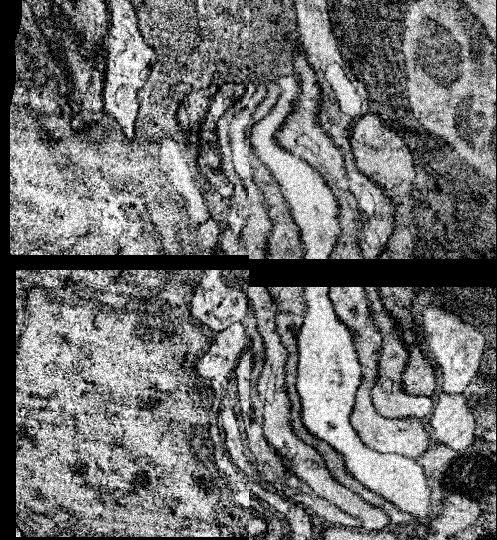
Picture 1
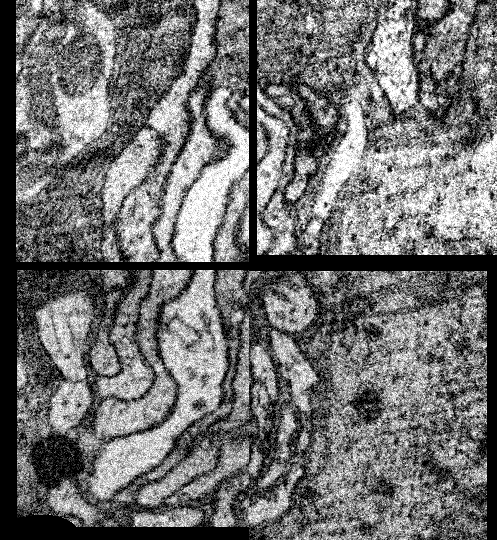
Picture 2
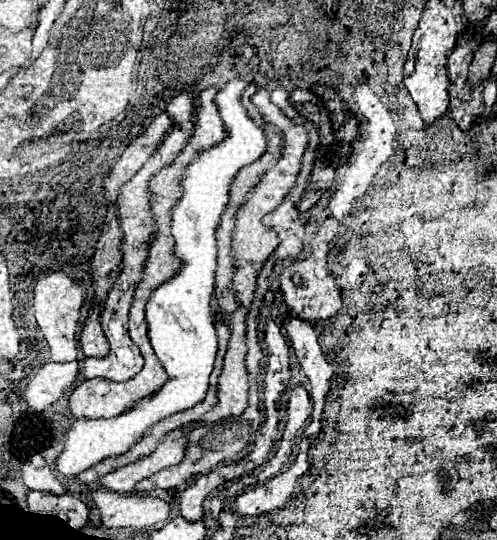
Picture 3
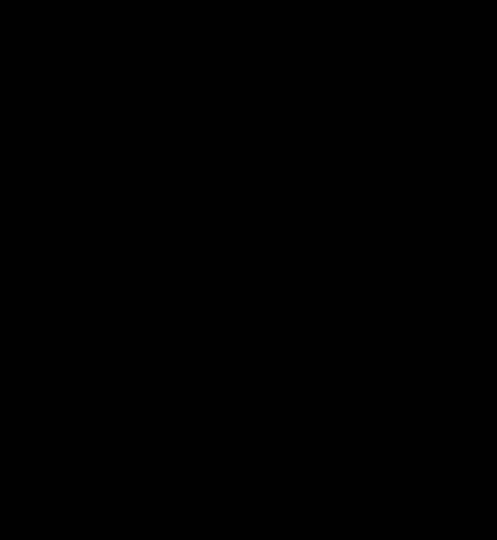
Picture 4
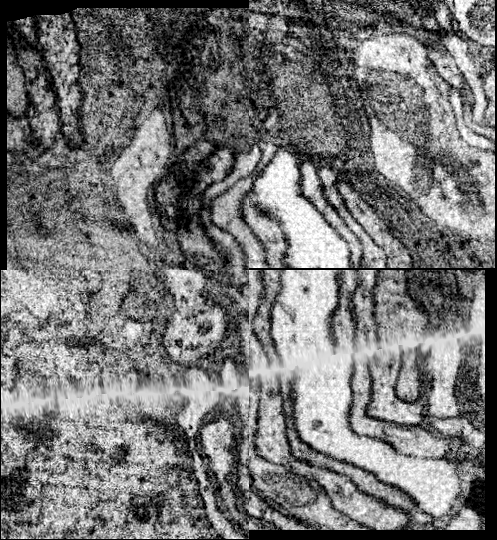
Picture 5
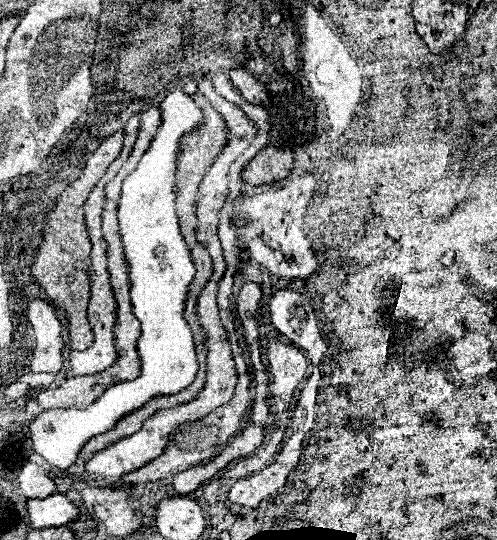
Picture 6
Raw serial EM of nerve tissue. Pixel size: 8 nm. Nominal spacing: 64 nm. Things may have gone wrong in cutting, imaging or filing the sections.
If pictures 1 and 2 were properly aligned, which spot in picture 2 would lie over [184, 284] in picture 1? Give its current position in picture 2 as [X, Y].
[332, 293]

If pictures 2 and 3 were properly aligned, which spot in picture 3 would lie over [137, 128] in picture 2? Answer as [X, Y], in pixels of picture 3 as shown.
[160, 112]

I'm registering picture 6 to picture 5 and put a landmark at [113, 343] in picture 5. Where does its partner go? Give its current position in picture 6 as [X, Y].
[371, 263]

